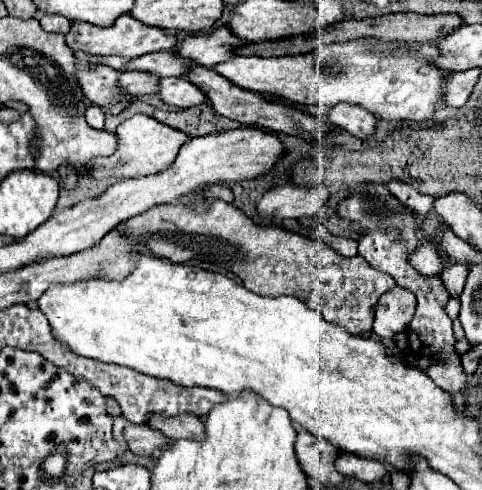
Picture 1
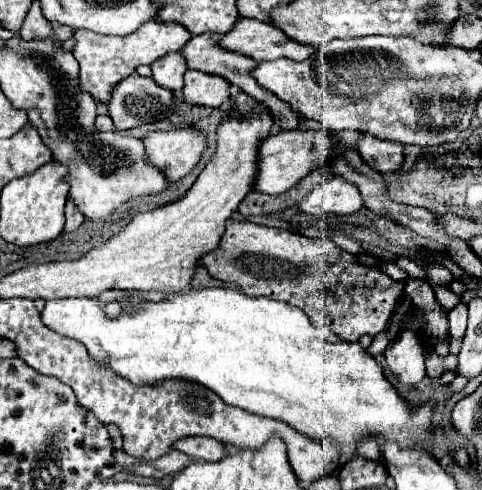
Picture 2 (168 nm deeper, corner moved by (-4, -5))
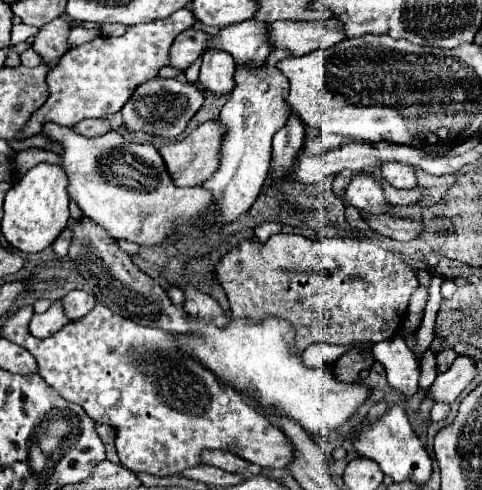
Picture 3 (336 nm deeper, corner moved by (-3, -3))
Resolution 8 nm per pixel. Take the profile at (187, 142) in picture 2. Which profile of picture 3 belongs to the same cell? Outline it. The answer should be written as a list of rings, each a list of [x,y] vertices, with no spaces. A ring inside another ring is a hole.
[[[219,120],[201,124],[191,136],[179,142],[167,142],[159,152],[167,164],[167,170],[177,186],[199,186],[203,184],[215,170],[219,168],[219,152],[221,152],[221,140],[225,136],[225,128]]]

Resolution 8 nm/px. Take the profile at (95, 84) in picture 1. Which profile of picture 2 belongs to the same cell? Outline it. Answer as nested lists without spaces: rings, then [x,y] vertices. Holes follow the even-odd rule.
[[[128,76],[124,80],[120,80],[114,90],[112,96],[104,102],[108,108],[108,116],[114,120],[114,126],[118,130],[128,130],[146,122],[154,122],[154,120],[162,120],[168,118],[172,112],[172,104],[174,104],[174,96],[170,90],[164,90],[162,86],[156,86],[152,82],[152,78],[142,78],[142,76]]]

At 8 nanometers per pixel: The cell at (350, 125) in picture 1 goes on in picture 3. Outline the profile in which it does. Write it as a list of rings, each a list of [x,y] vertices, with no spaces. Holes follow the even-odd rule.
[[[387,162],[379,166],[381,176],[395,188],[411,190],[415,188],[415,168],[401,164],[401,162]]]

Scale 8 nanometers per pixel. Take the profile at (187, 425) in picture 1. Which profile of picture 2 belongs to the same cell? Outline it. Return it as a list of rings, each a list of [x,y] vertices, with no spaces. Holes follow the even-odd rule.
[[[188,436],[174,442],[174,450],[188,454],[194,460],[220,460],[226,454],[222,442],[216,442],[210,436]]]

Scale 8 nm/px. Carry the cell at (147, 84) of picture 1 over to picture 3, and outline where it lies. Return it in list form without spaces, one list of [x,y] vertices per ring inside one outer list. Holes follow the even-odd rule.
[[[187,28],[185,32],[181,32],[173,46],[171,46],[171,66],[185,70],[189,68],[205,50],[209,42],[209,34],[205,34],[203,30],[195,30],[195,28]]]

